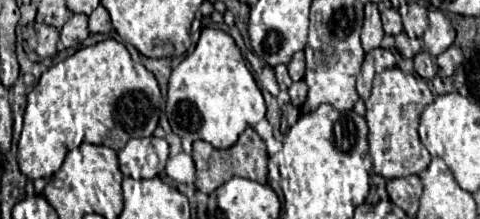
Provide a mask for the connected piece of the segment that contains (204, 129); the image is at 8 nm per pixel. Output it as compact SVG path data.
M203 28L195 50L169 78L167 118L177 136L205 140L215 148L231 148L247 126L265 118L263 94L245 64L235 40L217 28Z

